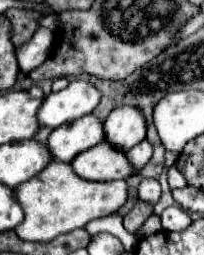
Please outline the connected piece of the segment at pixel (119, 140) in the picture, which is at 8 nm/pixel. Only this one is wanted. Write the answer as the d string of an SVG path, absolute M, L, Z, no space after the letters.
M116 107L104 121L106 141L122 151L130 151L136 143L146 139L146 119L138 107Z

